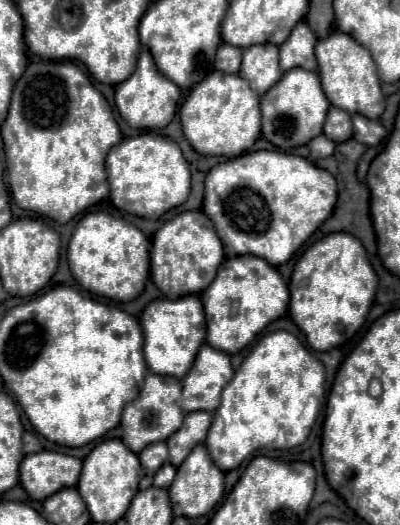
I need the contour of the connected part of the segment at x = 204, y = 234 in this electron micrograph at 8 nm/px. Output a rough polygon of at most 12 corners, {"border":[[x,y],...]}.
{"border":[[201,212],[153,236],[151,278],[167,298],[203,292],[223,244]]}

